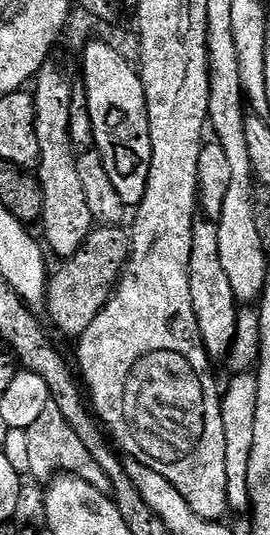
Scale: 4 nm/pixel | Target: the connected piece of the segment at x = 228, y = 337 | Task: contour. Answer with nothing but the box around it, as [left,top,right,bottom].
[188,219,239,361]

